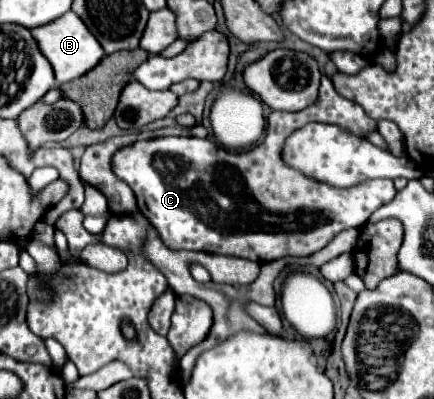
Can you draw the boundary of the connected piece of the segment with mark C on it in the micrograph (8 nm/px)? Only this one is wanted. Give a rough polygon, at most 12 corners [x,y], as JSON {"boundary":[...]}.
{"boundary":[[322,76],[264,142],[140,140],[112,158],[168,248],[310,256],[396,196],[284,164],[306,122],[376,122]]}

